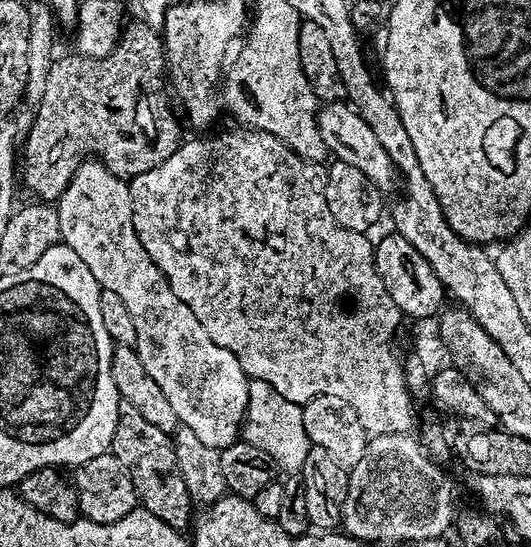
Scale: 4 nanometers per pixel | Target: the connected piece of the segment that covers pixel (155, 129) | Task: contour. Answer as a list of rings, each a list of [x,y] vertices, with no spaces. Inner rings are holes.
[[[138,21],[123,28],[120,33],[120,40],[114,45],[114,49],[106,57],[95,59],[83,53],[75,53],[76,55],[64,55],[53,59],[50,65],[50,71],[46,75],[45,87],[39,95],[36,104],[36,116],[32,119],[32,124],[28,127],[28,136],[26,134],[22,139],[22,187],[40,201],[56,201],[59,200],[60,194],[70,185],[70,181],[74,177],[74,173],[80,168],[81,163],[85,162],[89,157],[99,161],[103,167],[110,169],[110,173],[114,173],[120,179],[125,181],[133,179],[138,173],[146,173],[146,169],[154,169],[158,165],[162,165],[162,161],[166,161],[176,150],[179,149],[182,136],[180,136],[180,123],[176,120],[176,115],[172,112],[172,107],[168,103],[160,100],[160,94],[163,93],[164,87],[166,91],[166,56],[164,54],[164,40],[161,32],[157,28],[150,26],[145,21]]]

